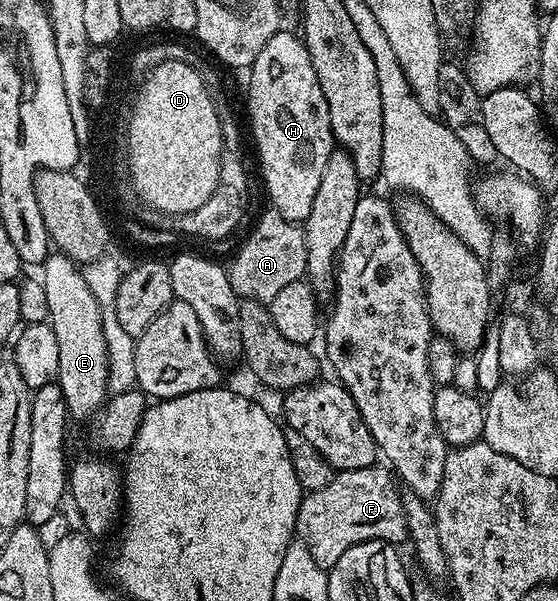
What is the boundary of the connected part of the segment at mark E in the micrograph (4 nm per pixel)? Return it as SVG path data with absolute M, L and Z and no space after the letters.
M51 254L40 265L40 279L44 286L44 294L48 298L48 323L56 334L56 343L60 345L60 366L58 367L57 386L62 391L66 403L65 411L71 417L82 420L93 417L108 399L108 346L104 342L104 326L100 326L100 308L96 306L96 298L92 298L92 290L82 277L82 268L61 254Z

